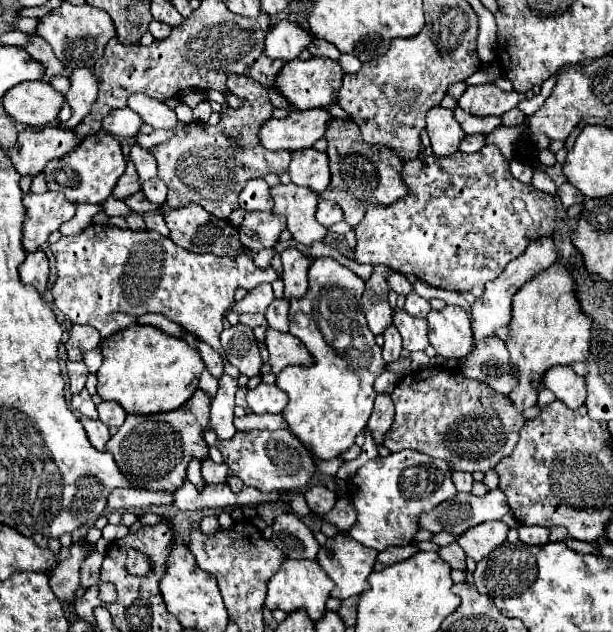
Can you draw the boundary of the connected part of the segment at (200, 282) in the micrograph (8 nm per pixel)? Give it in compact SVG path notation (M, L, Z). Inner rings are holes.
M90 225L74 237L62 237L58 243L52 245L52 253L56 257L58 273L58 279L52 287L54 305L72 323L92 325L100 331L102 337L110 337L136 323L136 319L146 313L162 313L174 323L182 325L192 335L196 335L200 341L208 343L224 361L226 351L220 345L220 333L224 329L222 319L234 303L236 289L254 289L262 281L272 283L274 279L278 279L278 273L272 267L260 271L252 261L252 253L246 253L242 257L214 257L210 253L190 253L178 247L170 237L162 237L160 233L150 229L132 231L110 225Z

